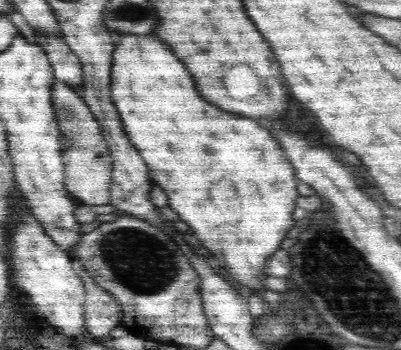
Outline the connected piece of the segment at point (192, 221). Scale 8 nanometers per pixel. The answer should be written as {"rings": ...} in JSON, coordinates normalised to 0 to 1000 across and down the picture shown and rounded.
{"rings":[[[289,100],[277,283],[299,329],[309,377],[334,423],[349,429],[372,506],[419,560],[421,591],[476,651],[476,666],[494,674],[519,714],[549,720],[534,726],[534,737],[599,811],[613,811],[608,823],[658,829],[643,794],[663,789],[663,743],[698,714],[713,657],[733,646],[733,577],[748,563],[741,549],[746,520],[733,514],[733,477],[711,429],[643,349],[628,349],[623,337],[589,337],[589,326],[559,326],[559,314],[509,291],[479,246],[479,217],[459,200],[454,177],[439,177],[439,160],[419,143],[419,131],[409,131],[409,120],[389,120],[379,103]]]}

